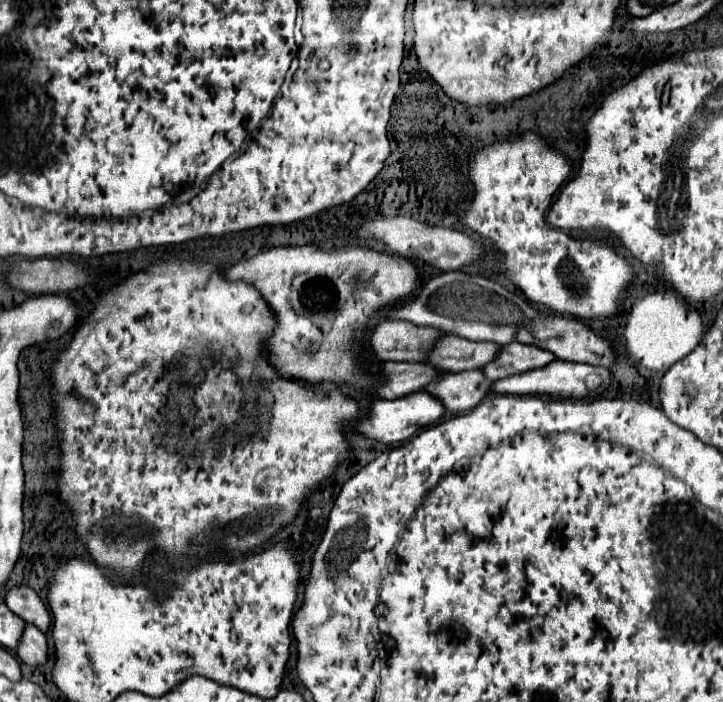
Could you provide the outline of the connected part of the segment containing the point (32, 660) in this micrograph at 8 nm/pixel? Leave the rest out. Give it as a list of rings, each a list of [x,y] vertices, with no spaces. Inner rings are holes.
[[[27,624],[23,638],[19,642],[19,648],[17,648],[17,656],[29,666],[43,666],[47,662],[47,638],[45,638],[45,634],[39,628]]]

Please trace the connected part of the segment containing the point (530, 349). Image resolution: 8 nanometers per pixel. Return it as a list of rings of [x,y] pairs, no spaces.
[[[511,342],[511,344],[501,346],[499,358],[495,358],[495,362],[487,364],[483,368],[483,374],[487,378],[501,380],[501,378],[509,378],[513,374],[539,370],[539,368],[547,366],[549,362],[553,362],[553,360],[557,360],[555,354],[551,354],[551,352],[543,350],[543,348]]]

